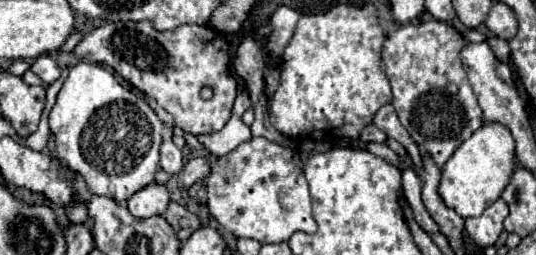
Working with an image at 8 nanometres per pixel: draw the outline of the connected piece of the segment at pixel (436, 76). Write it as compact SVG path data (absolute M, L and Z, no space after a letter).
M436 19L424 23L400 25L382 45L382 61L392 85L392 105L400 123L418 147L424 147L438 167L484 125L482 109L468 83L460 51L466 41L460 31Z

